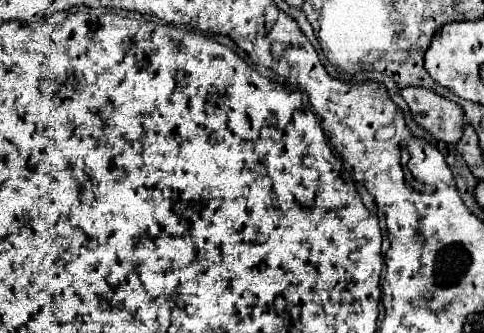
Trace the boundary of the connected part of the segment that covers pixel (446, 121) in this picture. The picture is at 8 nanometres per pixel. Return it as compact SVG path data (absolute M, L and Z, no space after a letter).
M405 86L399 92L409 106L413 120L435 140L455 144L463 132L463 110L459 104L421 86Z

